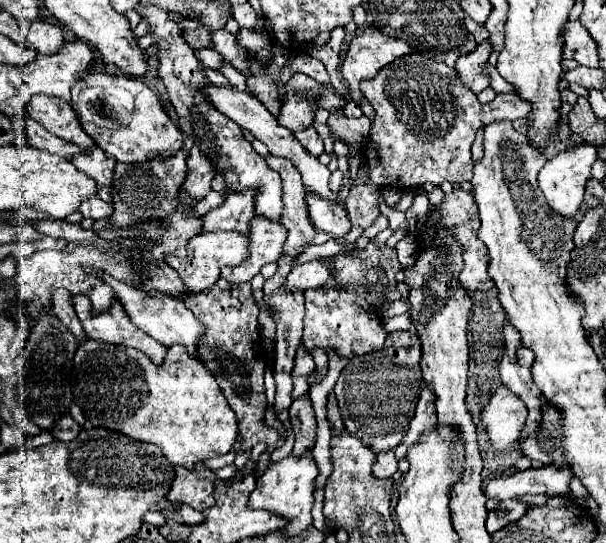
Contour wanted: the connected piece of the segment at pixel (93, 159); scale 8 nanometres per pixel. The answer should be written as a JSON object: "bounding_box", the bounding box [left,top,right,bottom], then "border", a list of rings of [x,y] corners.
{"bounding_box":[69,147,115,193],"border":[[[93,147],[89,149],[89,153],[77,153],[69,159],[79,171],[87,173],[89,177],[93,177],[97,181],[97,193],[101,193],[101,189],[109,189],[111,185],[111,169],[115,165],[115,159],[111,159],[111,155],[107,155],[101,147]]]}

